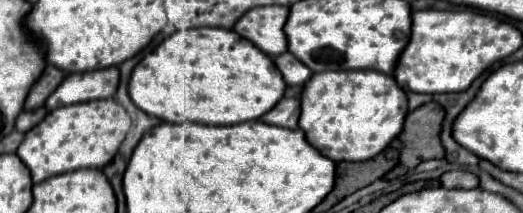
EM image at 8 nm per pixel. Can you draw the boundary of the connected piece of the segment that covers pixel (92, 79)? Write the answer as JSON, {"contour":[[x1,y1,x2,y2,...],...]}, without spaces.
{"contour":[[108,67,88,73,72,73,48,97,46,109,52,111,62,105,86,103,94,99,110,99,118,89,118,81,120,81,118,67]]}

